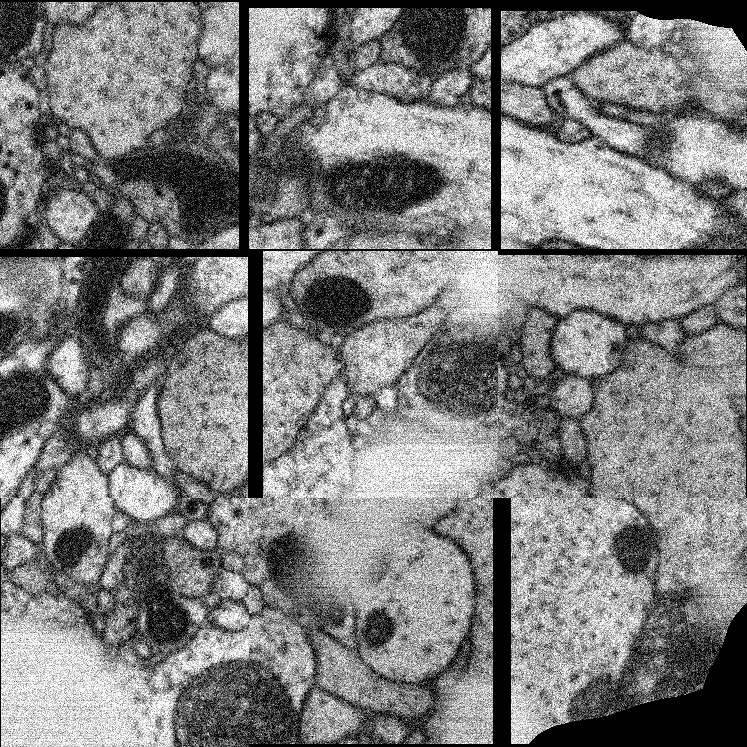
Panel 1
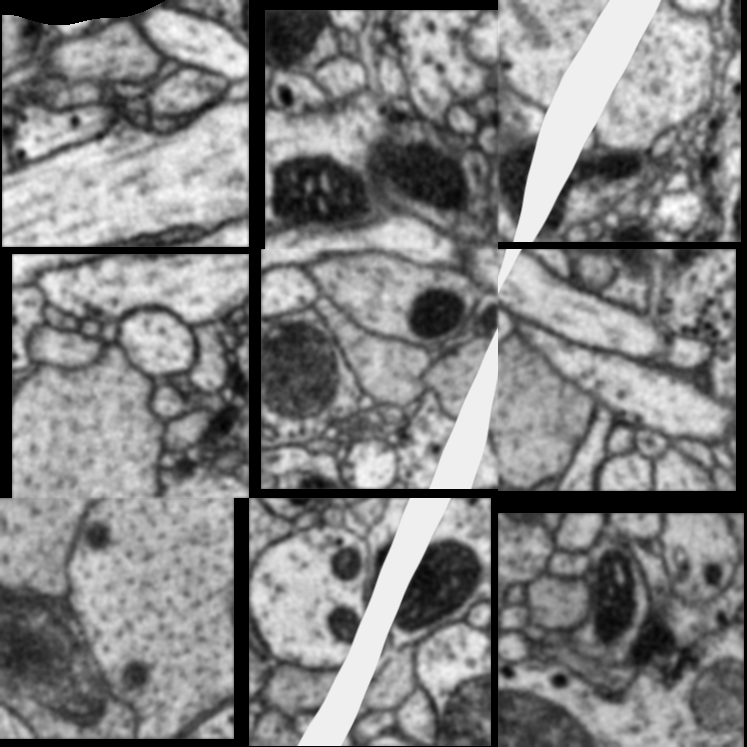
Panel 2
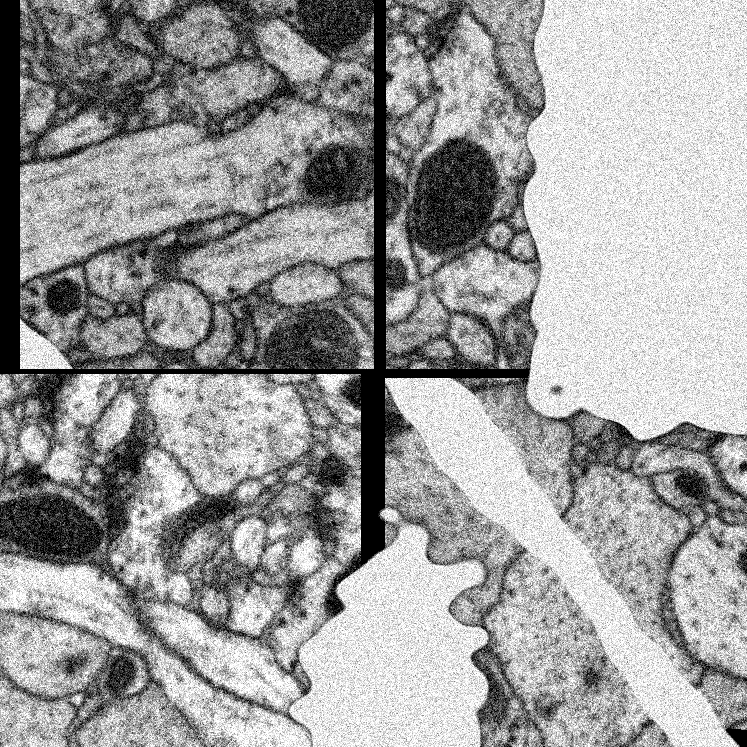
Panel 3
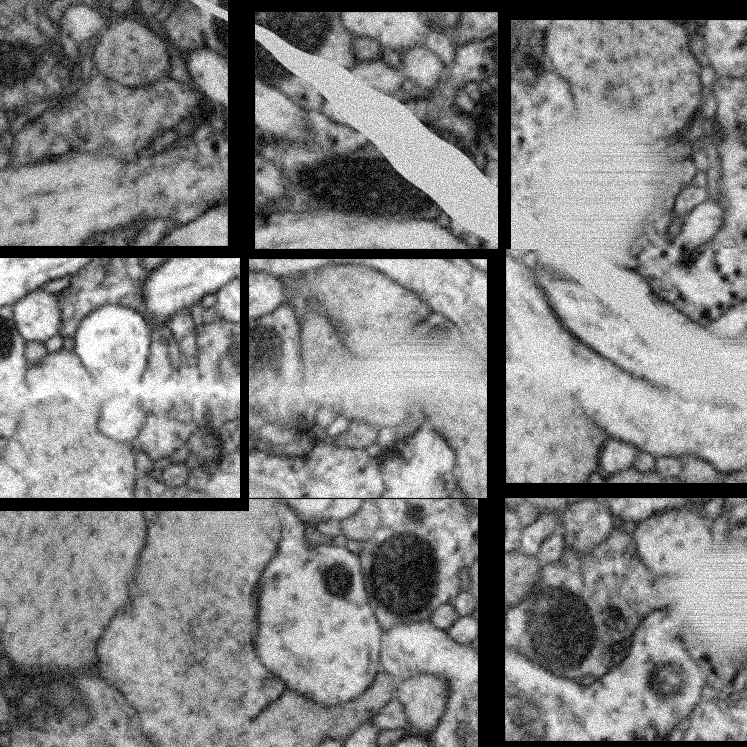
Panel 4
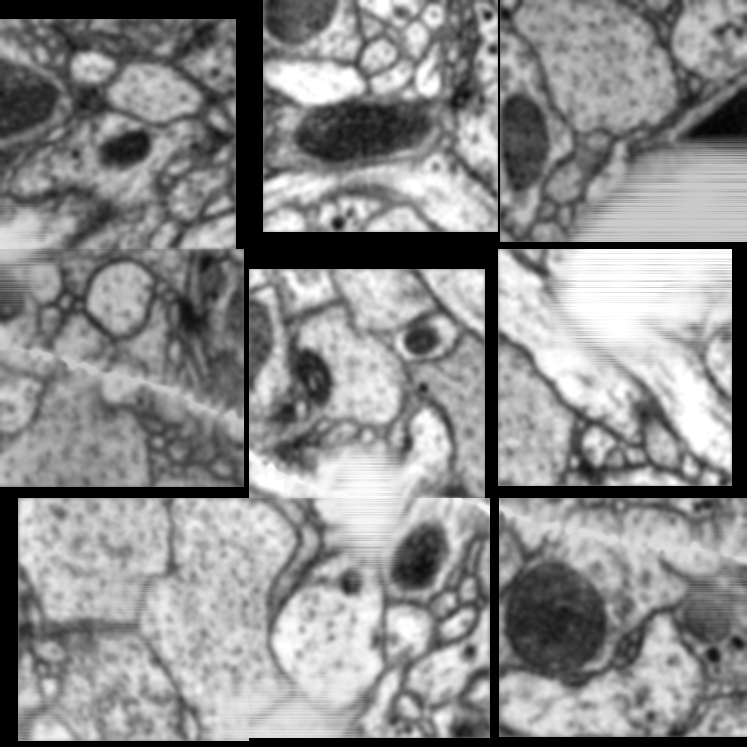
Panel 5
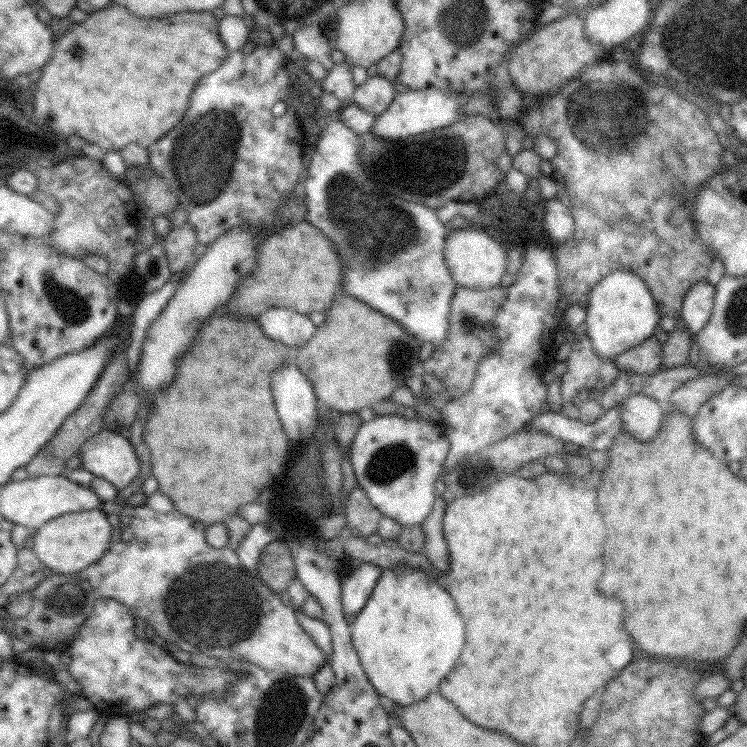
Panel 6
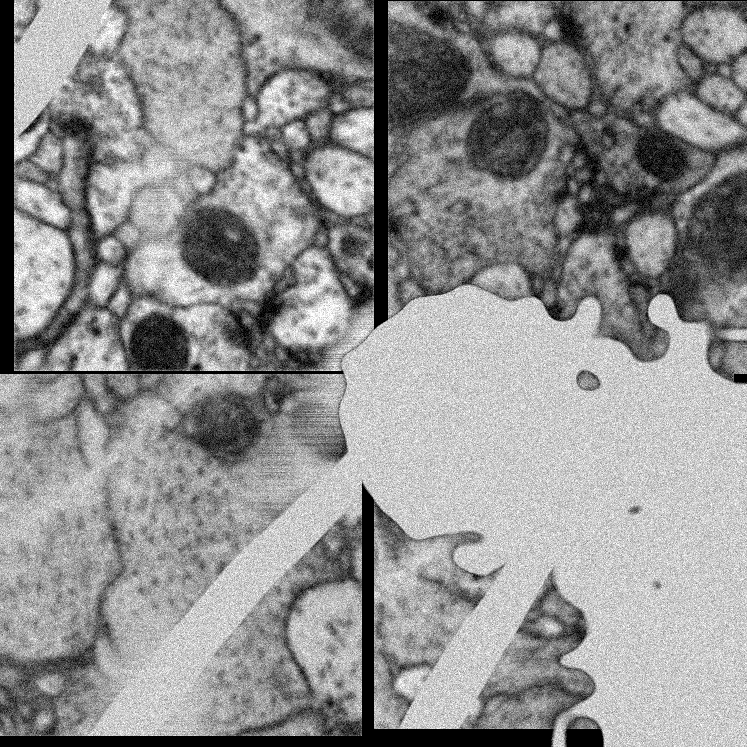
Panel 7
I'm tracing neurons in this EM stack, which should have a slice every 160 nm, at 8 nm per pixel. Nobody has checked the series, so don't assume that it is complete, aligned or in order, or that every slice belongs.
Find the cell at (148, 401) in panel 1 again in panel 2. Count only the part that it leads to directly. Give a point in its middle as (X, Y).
(580, 529)

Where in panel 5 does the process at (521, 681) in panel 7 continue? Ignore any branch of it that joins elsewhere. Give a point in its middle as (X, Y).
(381, 292)

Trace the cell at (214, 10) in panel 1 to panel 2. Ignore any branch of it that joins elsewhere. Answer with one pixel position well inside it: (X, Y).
(490, 40)

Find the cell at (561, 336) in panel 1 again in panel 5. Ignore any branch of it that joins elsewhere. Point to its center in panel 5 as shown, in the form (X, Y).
(121, 292)

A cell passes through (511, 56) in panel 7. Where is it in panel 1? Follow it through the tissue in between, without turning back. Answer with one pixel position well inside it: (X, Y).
(652, 25)

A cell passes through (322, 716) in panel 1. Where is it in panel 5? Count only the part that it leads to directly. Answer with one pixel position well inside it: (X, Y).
(550, 622)

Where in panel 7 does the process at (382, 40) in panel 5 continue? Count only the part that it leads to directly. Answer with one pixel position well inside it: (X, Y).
(723, 95)

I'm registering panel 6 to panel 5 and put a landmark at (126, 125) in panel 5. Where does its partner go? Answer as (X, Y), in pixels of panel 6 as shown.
(590, 83)

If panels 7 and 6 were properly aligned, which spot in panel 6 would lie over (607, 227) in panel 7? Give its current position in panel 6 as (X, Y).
(518, 232)

